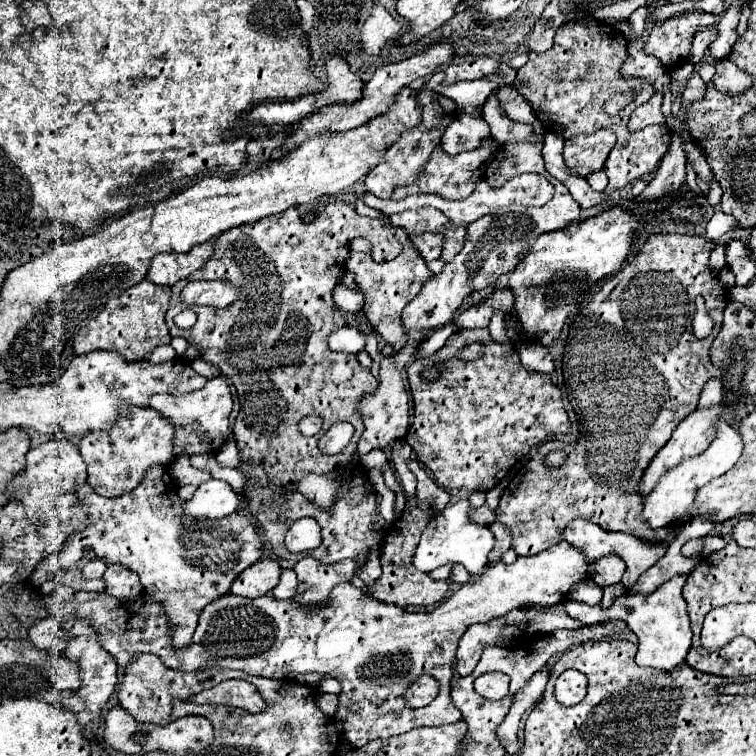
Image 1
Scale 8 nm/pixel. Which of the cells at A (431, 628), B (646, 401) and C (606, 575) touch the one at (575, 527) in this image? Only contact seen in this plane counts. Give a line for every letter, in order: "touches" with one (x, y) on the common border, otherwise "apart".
A: touches (579, 548)
B: touches (611, 530)
C: touches (616, 555)

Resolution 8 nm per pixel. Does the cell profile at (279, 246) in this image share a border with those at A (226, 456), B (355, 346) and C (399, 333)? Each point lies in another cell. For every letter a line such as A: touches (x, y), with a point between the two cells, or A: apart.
A: touches (237, 450)
B: touches (337, 351)
C: touches (393, 257)

